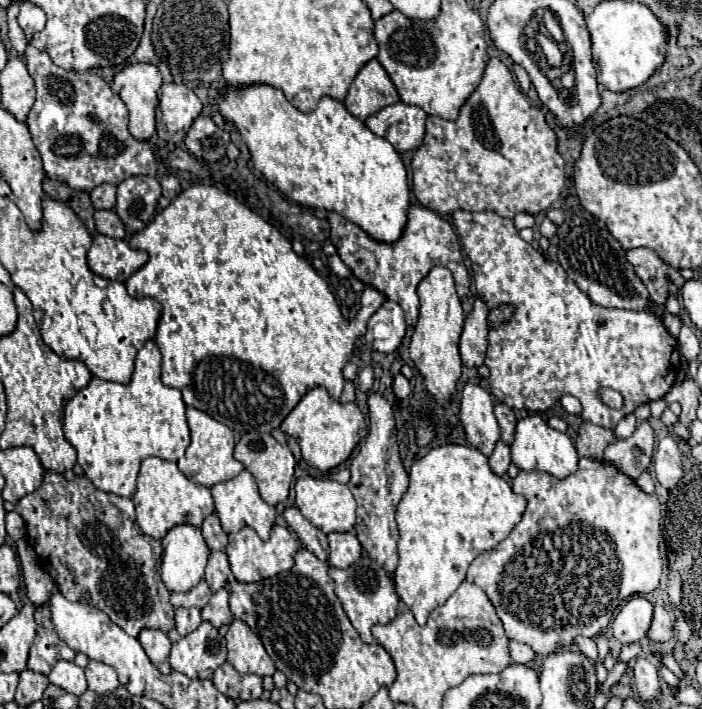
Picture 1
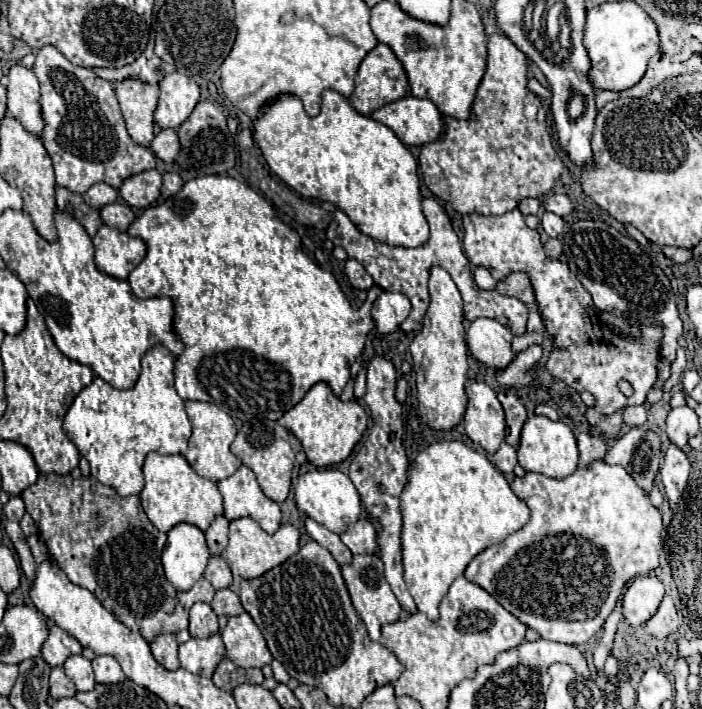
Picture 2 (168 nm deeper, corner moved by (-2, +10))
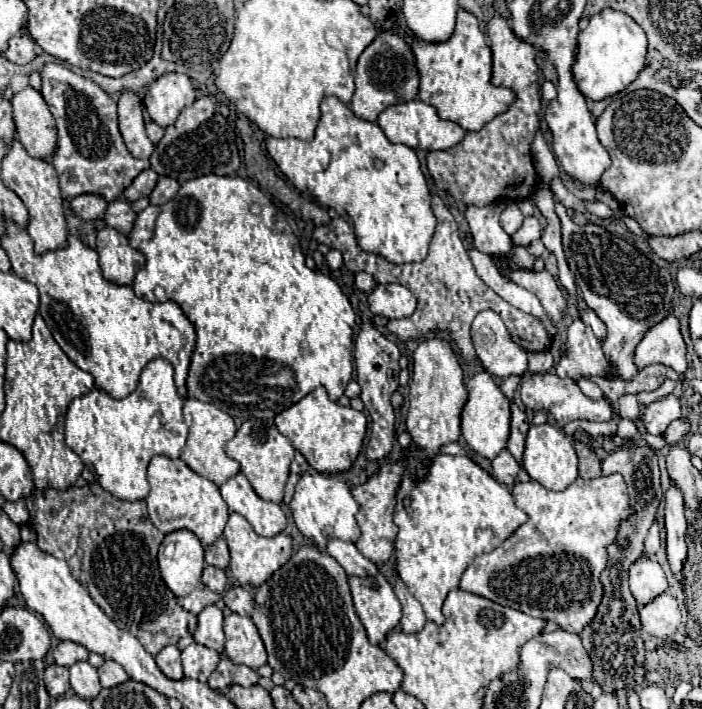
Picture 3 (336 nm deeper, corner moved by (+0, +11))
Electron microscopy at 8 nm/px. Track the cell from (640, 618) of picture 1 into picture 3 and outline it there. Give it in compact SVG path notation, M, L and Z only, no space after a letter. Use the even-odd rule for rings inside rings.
M638 558L630 568L630 590L638 602L644 606L656 596L666 592L668 582L662 566L650 558Z

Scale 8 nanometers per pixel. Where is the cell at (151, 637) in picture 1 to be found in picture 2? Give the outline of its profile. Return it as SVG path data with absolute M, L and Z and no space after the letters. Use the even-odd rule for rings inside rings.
M160 633L150 643L154 659L166 669L178 669L178 641L172 633Z

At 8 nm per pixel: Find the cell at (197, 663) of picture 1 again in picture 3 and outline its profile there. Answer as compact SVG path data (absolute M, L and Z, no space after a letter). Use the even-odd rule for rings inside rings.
M192 642L186 650L182 650L182 664L184 664L184 676L194 678L198 682L206 682L208 676L218 666L220 654L212 648L206 648L202 644Z

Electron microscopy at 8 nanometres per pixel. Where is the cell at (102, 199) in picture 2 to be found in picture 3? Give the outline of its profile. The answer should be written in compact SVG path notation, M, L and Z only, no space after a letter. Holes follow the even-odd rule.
M82 194L82 196L76 196L68 202L68 208L82 220L102 218L106 212L106 206L108 206L108 202L100 196L94 196L94 194Z

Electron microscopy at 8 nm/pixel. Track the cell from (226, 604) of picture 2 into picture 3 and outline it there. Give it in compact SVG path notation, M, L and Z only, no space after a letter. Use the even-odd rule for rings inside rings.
M232 586L230 590L224 592L222 596L224 604L236 612L236 614L242 614L242 616L250 616L254 612L254 598L248 590L244 590L242 586Z

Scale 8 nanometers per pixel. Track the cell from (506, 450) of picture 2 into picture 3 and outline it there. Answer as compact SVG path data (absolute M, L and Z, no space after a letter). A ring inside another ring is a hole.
M502 450L494 460L492 460L492 470L498 482L506 484L506 486L514 486L516 476L520 472L518 462L512 458L512 454L508 450Z

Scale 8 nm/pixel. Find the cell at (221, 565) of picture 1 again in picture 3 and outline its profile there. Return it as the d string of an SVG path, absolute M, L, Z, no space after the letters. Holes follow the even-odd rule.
M206 566L204 572L202 572L202 582L204 586L208 586L212 592L218 592L222 594L226 590L226 582L228 582L228 574L220 568L214 568L214 566Z

